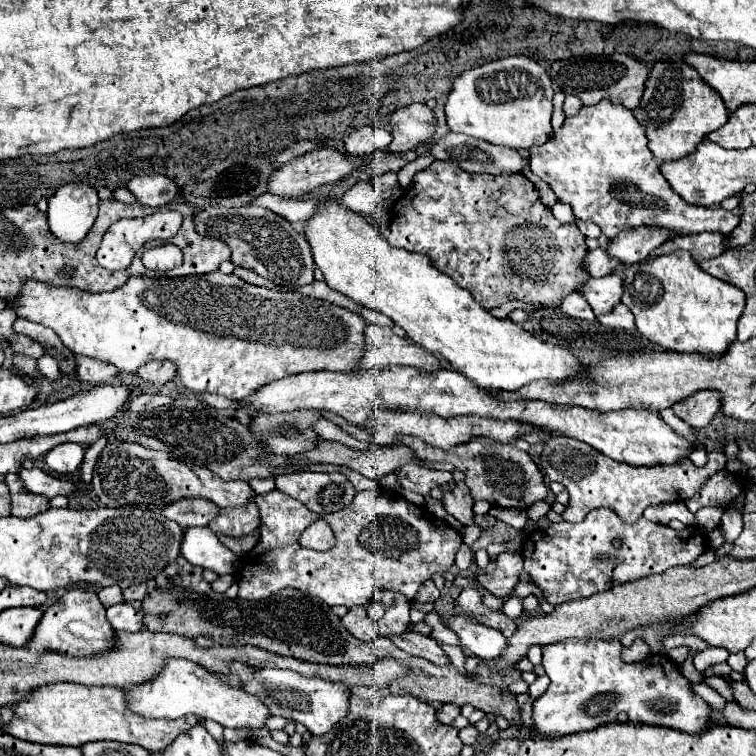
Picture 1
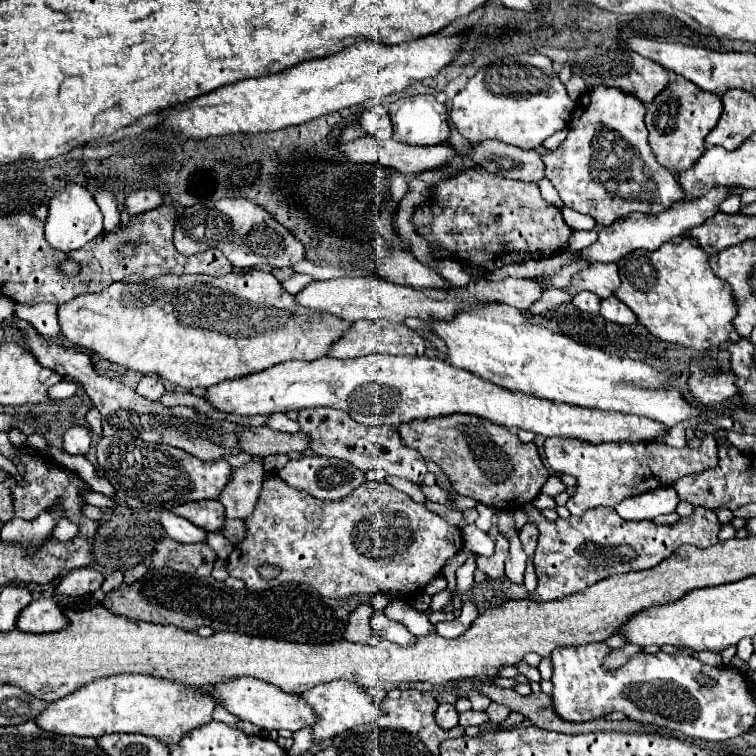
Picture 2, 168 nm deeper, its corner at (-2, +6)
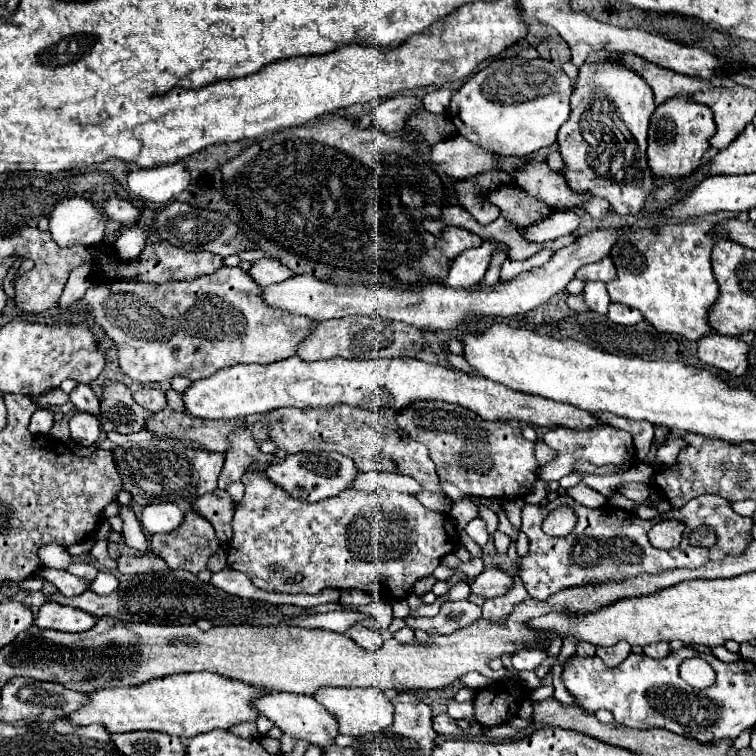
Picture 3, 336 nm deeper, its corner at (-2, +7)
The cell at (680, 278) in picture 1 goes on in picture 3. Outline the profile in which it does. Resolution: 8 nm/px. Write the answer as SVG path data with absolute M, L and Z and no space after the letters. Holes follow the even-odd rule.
M692 220L692 222L680 222L680 224L662 224L652 232L652 228L644 230L624 230L620 240L612 246L610 258L614 260L618 268L616 280L608 282L608 294L612 302L638 308L644 318L656 326L660 332L668 334L680 334L688 340L700 340L710 332L708 320L706 320L706 310L712 306L712 302L718 298L718 284L712 276L710 268L710 250L712 250L712 222L706 220Z

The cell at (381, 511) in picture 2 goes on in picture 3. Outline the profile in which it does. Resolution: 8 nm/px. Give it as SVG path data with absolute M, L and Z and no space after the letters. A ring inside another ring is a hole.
M258 470L246 472L242 476L242 484L246 490L232 520L234 535L228 545L227 566L246 574L256 588L266 592L318 594L324 588L356 588L366 590L386 602L402 600L410 594L410 588L416 580L430 576L440 564L442 556L458 548L454 520L448 514L424 508L412 494L390 492L384 488L372 494L344 490L334 498L308 504L288 496ZM294 574L302 574L302 582L286 584L286 580L294 578Z

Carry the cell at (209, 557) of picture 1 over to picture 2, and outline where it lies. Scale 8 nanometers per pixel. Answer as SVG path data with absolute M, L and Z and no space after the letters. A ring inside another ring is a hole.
M170 511L162 513L160 523L162 523L166 535L180 543L200 543L200 541L206 541L206 537L208 537L208 533L204 529L192 525L188 519L182 519Z

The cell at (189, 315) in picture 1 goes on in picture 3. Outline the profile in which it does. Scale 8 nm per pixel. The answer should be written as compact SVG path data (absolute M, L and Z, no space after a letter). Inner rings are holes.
M220 268L208 276L192 280L174 280L164 284L152 282L98 282L88 288L82 298L84 308L92 312L96 322L118 346L120 368L136 382L168 382L174 376L186 376L192 382L202 380L234 364L272 364L294 356L296 346L310 334L314 320L274 310L260 298L260 286L240 268Z

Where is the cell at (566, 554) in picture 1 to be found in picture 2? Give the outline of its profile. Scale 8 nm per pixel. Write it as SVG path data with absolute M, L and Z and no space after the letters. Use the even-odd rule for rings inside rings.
M530 503L524 505L528 509L528 521L536 523L540 529L538 547L534 555L534 567L538 577L538 587L530 593L534 601L554 601L568 597L572 593L584 591L586 587L612 577L616 573L642 571L656 567L666 557L670 557L678 547L690 543L700 549L712 547L718 543L720 523L716 511L698 507L698 513L692 517L682 517L674 525L658 525L654 521L624 521L614 507L596 507L588 509L580 517L556 519L548 521L542 513Z

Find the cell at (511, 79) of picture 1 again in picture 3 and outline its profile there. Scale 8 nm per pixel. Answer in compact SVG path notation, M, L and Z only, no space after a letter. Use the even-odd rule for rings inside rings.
M504 58L494 60L490 66L468 78L468 82L458 92L454 92L448 108L448 118L458 128L458 134L490 152L496 152L500 156L530 156L540 148L556 142L560 126L570 116L570 94L572 82L554 62L544 58Z

